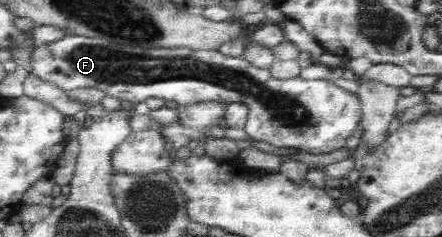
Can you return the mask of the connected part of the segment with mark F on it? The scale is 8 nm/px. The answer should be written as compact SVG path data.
M64 35L51 44L34 46L29 54L27 75L37 76L52 82L65 91L96 88L107 96L119 98L125 105L135 106L145 98L161 98L169 105L191 104L191 102L245 103L248 117L244 131L255 142L265 142L273 148L291 148L299 153L329 154L345 149L347 140L359 131L362 121L362 104L359 95L335 85L325 79L305 80L300 77L277 80L242 58L228 57L218 50L149 49L120 45L104 37L87 38L79 35Z

